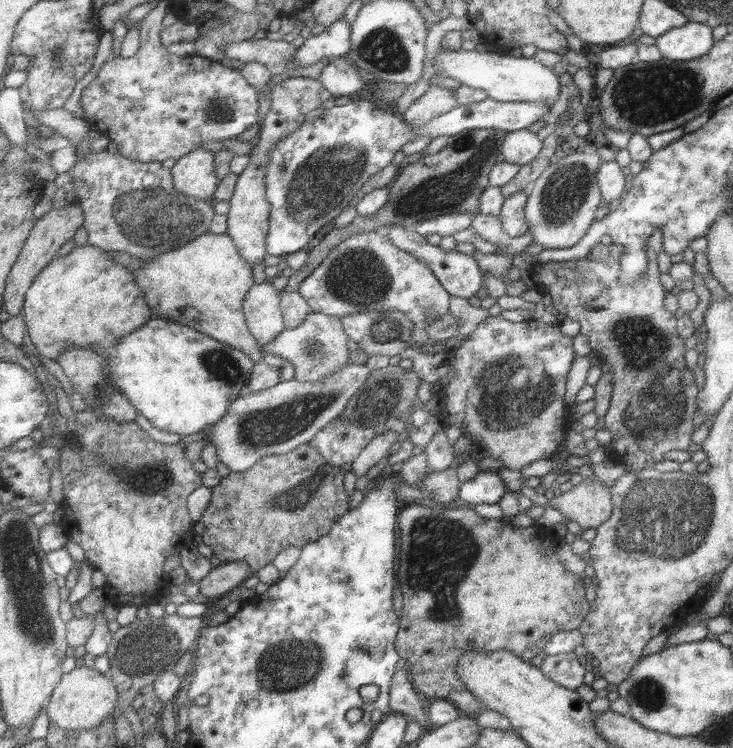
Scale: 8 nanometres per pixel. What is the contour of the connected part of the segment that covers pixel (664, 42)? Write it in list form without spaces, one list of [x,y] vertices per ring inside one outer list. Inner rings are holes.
[[[688,20],[683,26],[661,34],[654,46],[662,58],[691,60],[709,53],[714,44],[711,31],[709,26]]]

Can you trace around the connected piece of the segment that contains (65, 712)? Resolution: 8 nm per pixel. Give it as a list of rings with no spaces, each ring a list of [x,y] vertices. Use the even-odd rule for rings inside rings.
[[[89,661],[86,665],[64,674],[45,706],[44,722],[53,722],[61,728],[77,732],[91,730],[111,716],[115,708],[119,708],[119,689],[115,681],[111,676],[94,670]]]

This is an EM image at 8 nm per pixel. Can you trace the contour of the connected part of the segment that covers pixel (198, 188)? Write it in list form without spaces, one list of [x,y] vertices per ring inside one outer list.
[[[195,148],[176,161],[172,172],[177,190],[201,200],[214,200],[221,182],[214,152]]]

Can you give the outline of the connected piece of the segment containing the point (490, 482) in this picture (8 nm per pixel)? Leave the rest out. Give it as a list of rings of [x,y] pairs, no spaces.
[[[478,471],[471,480],[460,483],[459,504],[495,504],[505,491],[507,487],[496,471]]]

